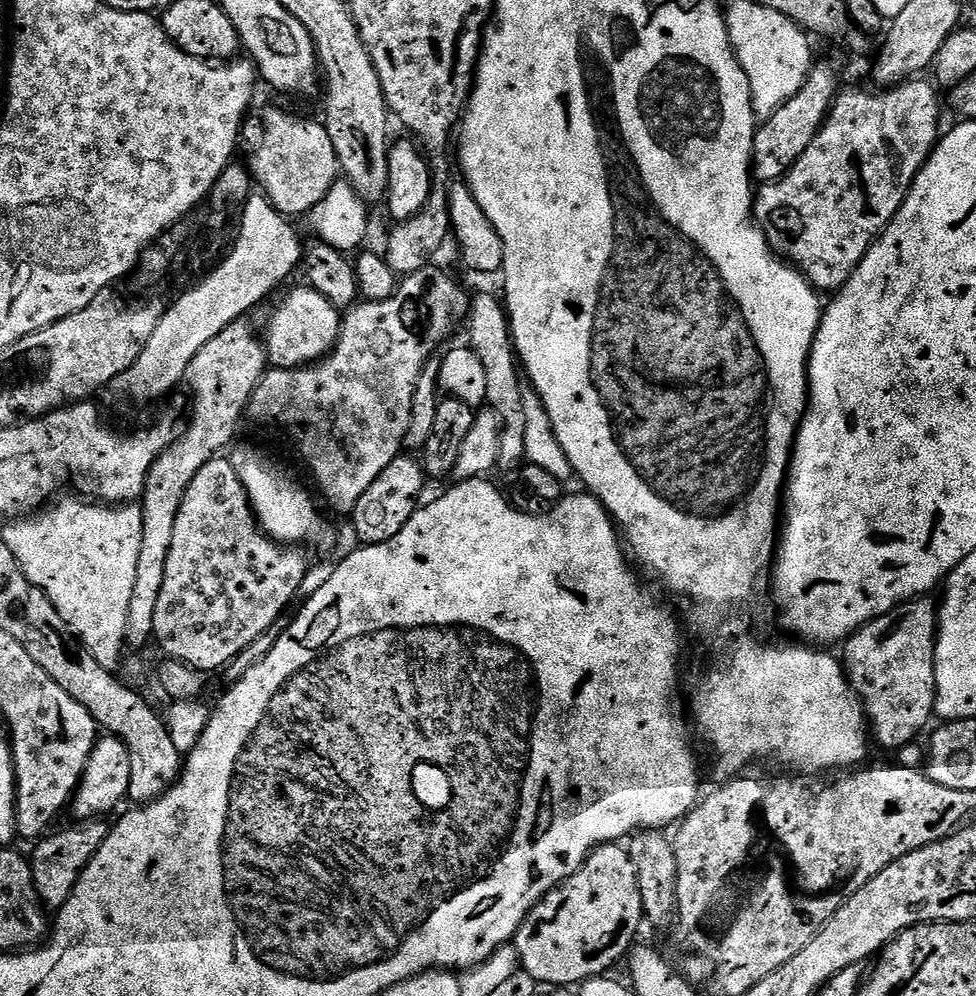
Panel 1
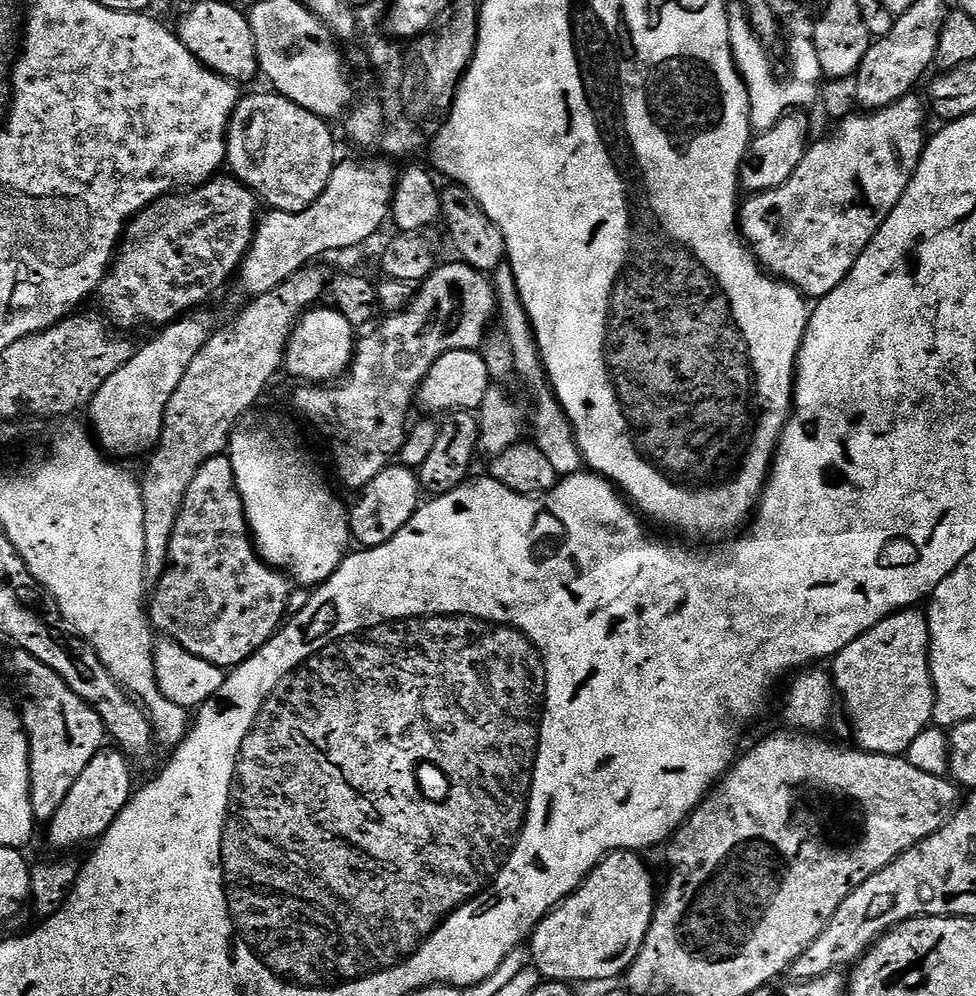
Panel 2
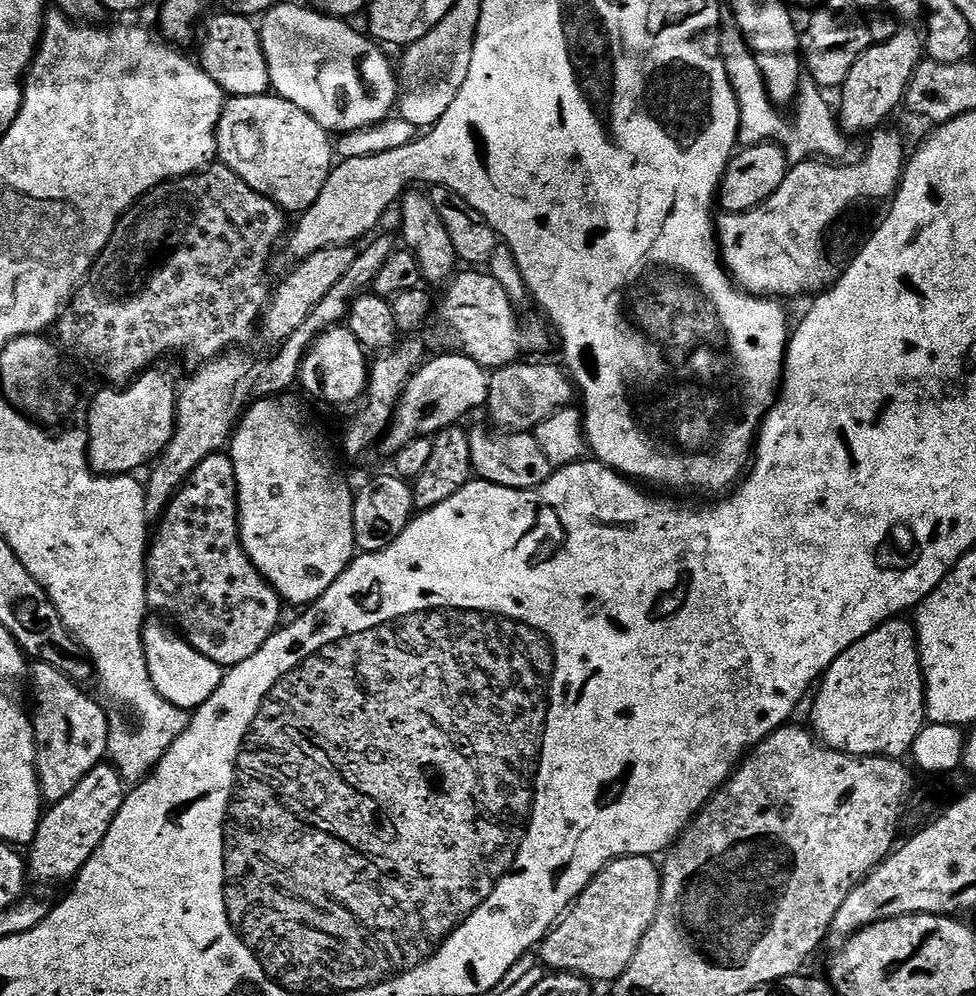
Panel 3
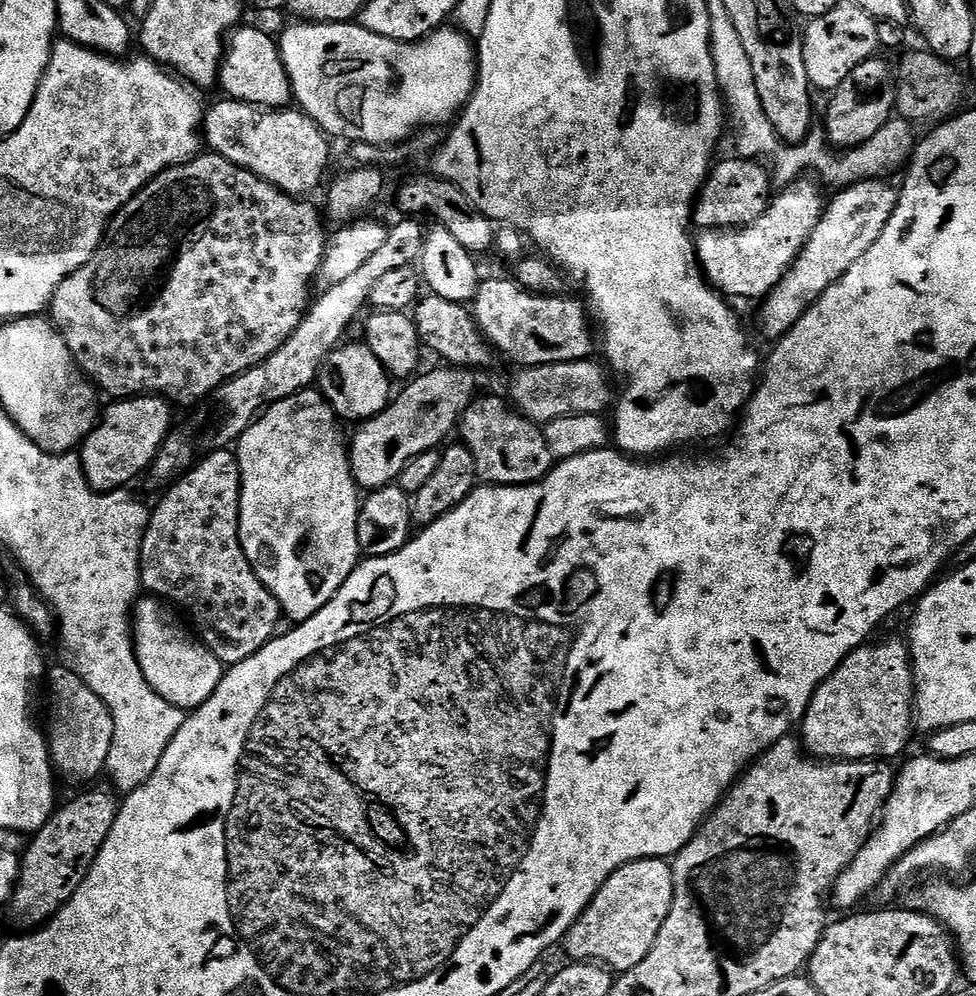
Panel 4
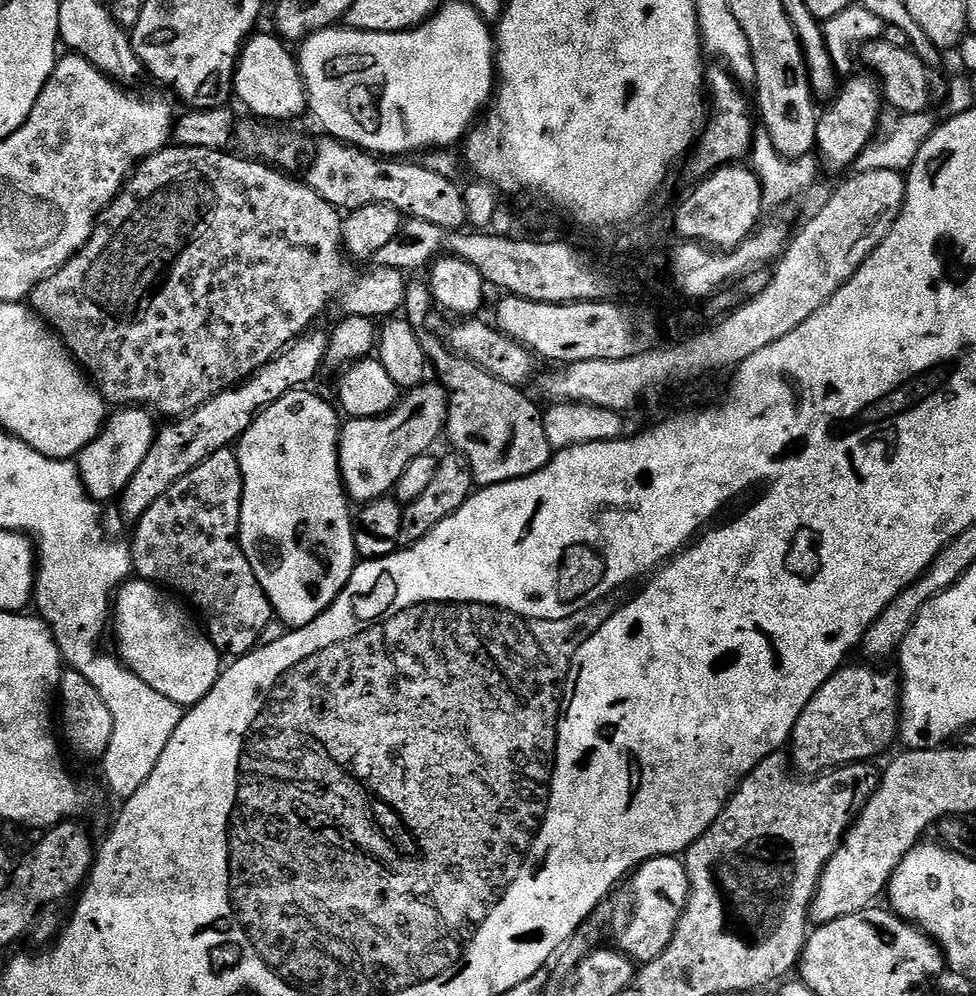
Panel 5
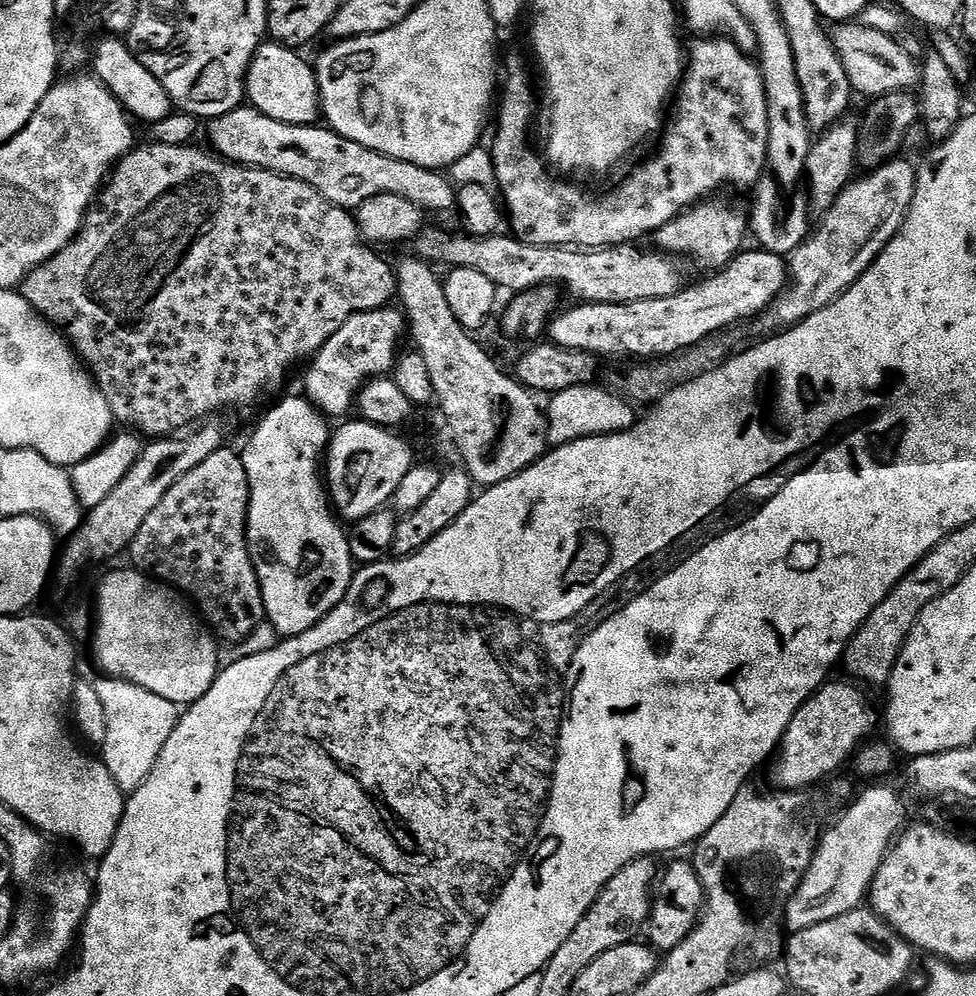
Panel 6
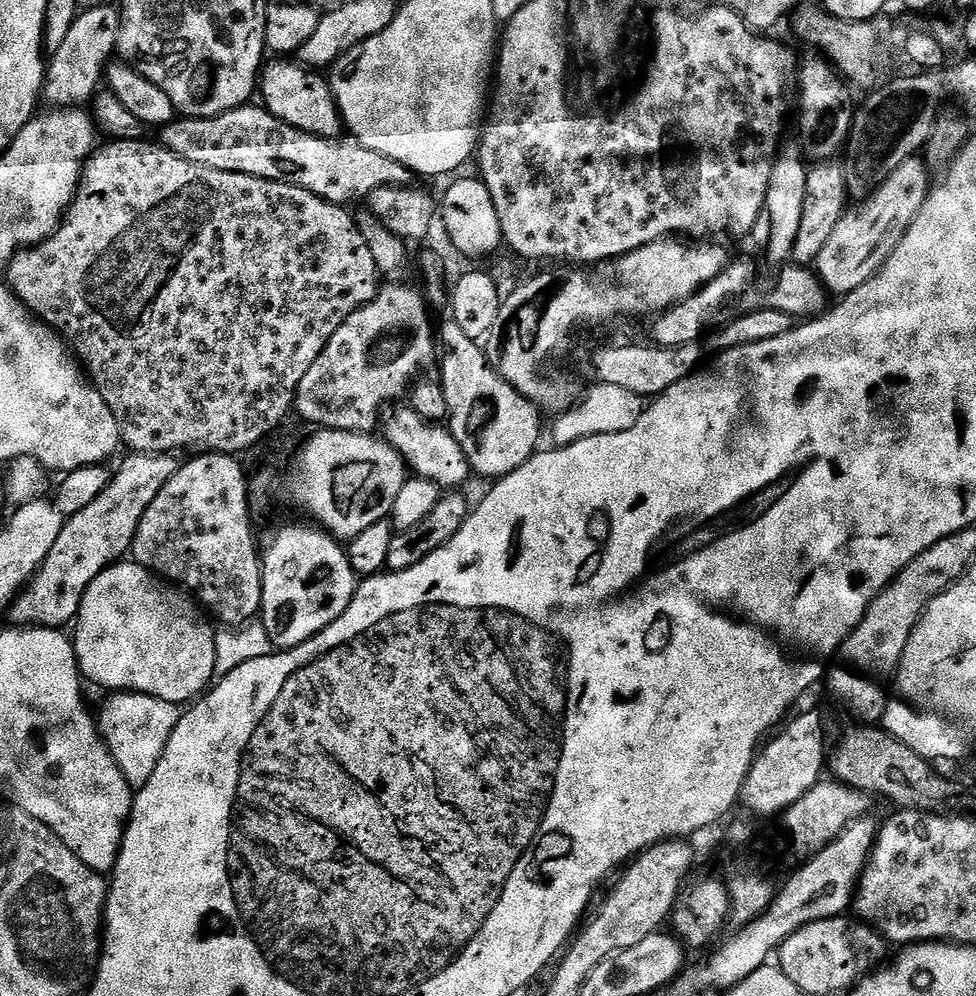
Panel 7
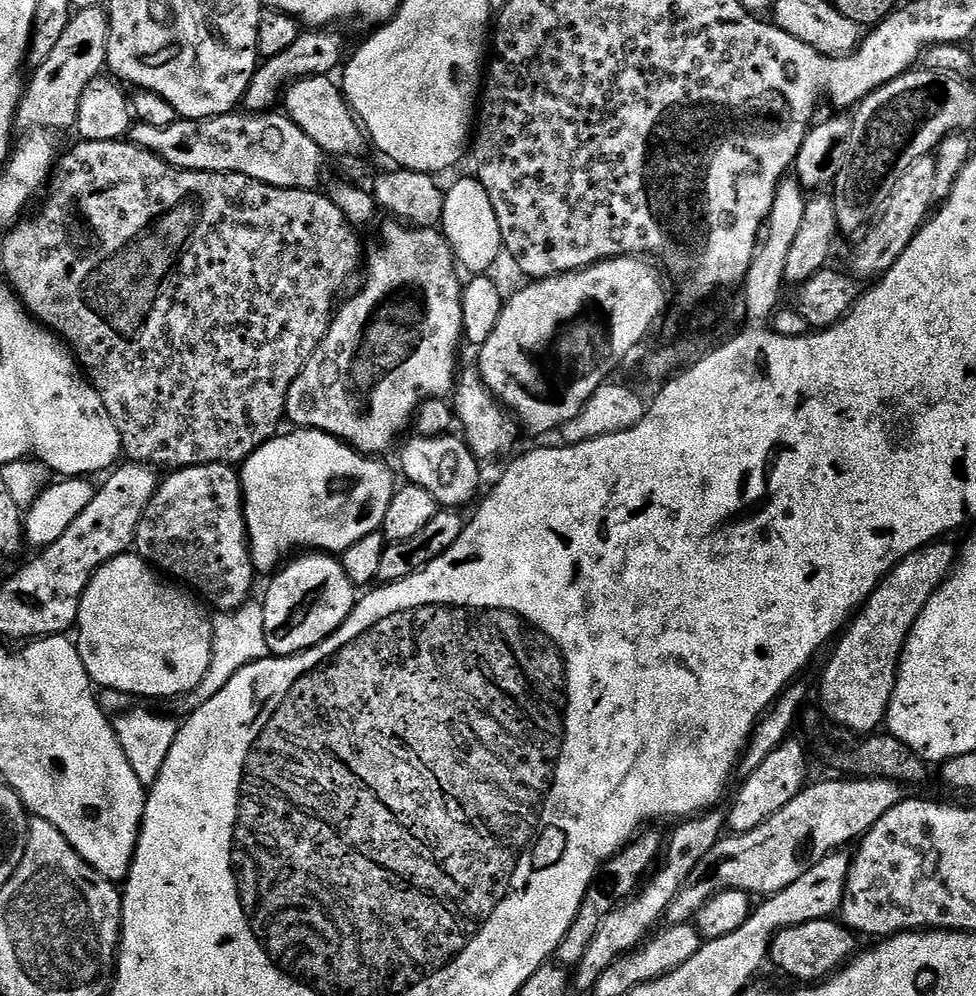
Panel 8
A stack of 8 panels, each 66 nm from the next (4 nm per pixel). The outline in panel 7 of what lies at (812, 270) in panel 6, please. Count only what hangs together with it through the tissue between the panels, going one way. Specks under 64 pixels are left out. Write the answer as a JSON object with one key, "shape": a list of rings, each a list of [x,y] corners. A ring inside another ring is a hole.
{"shape":[[[919,155],[906,158],[906,162],[902,162],[890,178],[883,180],[867,200],[861,200],[845,211],[838,226],[834,226],[826,246],[822,246],[822,254],[818,254],[814,265],[820,283],[829,293],[837,292],[837,297],[847,297],[849,292],[858,290],[862,282],[874,276],[886,258],[894,254],[898,242],[902,242],[906,230],[926,202],[930,187],[928,176],[930,169]]]}

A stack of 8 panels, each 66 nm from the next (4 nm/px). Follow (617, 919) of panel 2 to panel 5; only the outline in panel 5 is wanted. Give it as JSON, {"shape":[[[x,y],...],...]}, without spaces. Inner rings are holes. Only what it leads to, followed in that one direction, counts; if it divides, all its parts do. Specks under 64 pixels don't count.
{"shape":[[[679,855],[655,856],[631,873],[632,917],[620,932],[619,951],[637,965],[649,964],[674,938],[674,930],[688,901],[688,871]]]}

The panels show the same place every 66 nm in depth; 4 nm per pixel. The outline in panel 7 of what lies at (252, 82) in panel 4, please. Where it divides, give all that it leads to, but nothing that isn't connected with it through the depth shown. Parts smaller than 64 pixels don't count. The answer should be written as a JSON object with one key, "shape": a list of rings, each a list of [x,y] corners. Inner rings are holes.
{"shape":[[[288,58],[275,62],[277,64],[269,63],[258,77],[258,96],[264,99],[261,100],[263,107],[274,114],[274,118],[306,134],[324,136],[327,140],[337,139],[342,132],[342,121],[327,79],[319,71],[309,70]]]}

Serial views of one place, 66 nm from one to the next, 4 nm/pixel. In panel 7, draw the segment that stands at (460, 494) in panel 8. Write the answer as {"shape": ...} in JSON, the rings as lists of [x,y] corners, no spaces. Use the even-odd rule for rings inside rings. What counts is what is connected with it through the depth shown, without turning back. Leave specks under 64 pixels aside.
{"shape":[[[410,406],[396,408],[393,412],[385,411],[382,416],[382,436],[388,445],[398,450],[405,465],[415,475],[434,482],[441,490],[456,490],[470,477],[468,459],[462,454],[462,446],[453,438],[447,427],[423,420]]]}

